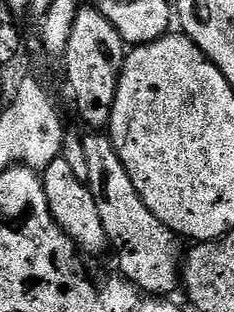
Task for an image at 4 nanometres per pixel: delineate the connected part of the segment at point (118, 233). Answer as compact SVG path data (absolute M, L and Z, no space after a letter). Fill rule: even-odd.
M89 132L83 138L83 152L87 152L87 176L88 188L91 196L95 196L95 205L99 207L99 220L103 220L105 237L108 245L113 246L117 253L117 262L121 265L120 273L124 281L133 283L138 291L149 296L169 296L173 289L178 289L179 275L183 270L183 246L178 235L166 228L157 217L143 204L141 197L135 192L135 184L131 184L131 176L127 176L127 168L119 160L115 152L115 144L111 141L108 133Z

